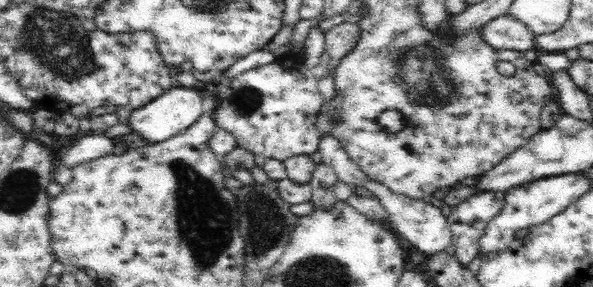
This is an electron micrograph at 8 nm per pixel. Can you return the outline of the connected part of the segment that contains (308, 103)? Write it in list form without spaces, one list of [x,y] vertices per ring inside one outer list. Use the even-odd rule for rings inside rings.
[[[281,58],[280,60],[274,60],[271,63],[265,64],[260,67],[256,67],[243,72],[240,76],[237,76],[231,82],[231,89],[227,89],[225,92],[220,92],[219,106],[217,106],[217,112],[215,112],[215,123],[220,129],[229,131],[239,139],[239,147],[244,146],[249,150],[252,150],[254,154],[262,154],[265,158],[275,158],[284,161],[290,156],[298,154],[309,155],[318,150],[319,129],[317,129],[317,118],[321,112],[321,106],[324,104],[323,96],[318,90],[318,79],[315,78],[314,74],[311,73],[311,69],[305,65],[303,60],[299,60],[295,63],[295,60]]]

